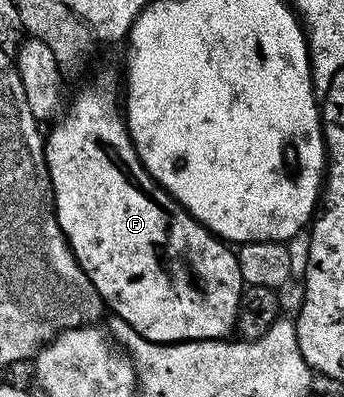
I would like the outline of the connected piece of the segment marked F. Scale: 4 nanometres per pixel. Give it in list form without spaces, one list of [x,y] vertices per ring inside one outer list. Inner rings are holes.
[[[115,64],[105,65],[92,78],[87,92],[76,94],[71,109],[69,109],[70,104],[66,109],[67,117],[63,121],[60,119],[54,125],[56,128],[52,130],[51,137],[46,137],[46,160],[54,192],[55,217],[58,218],[61,230],[67,236],[67,245],[71,248],[71,253],[77,258],[81,270],[87,275],[100,298],[103,299],[104,305],[110,311],[112,308],[116,312],[114,315],[118,319],[124,320],[141,338],[154,344],[189,344],[193,340],[227,340],[230,332],[234,333],[239,323],[239,303],[245,291],[239,257],[224,241],[217,236],[212,236],[206,230],[195,230],[192,236],[183,236],[176,244],[171,241],[171,212],[167,208],[174,209],[176,207],[175,199],[143,169],[143,163],[139,160],[135,144],[131,140],[131,130],[127,126],[125,108],[121,103],[124,92],[125,76],[120,65],[119,68]]]

